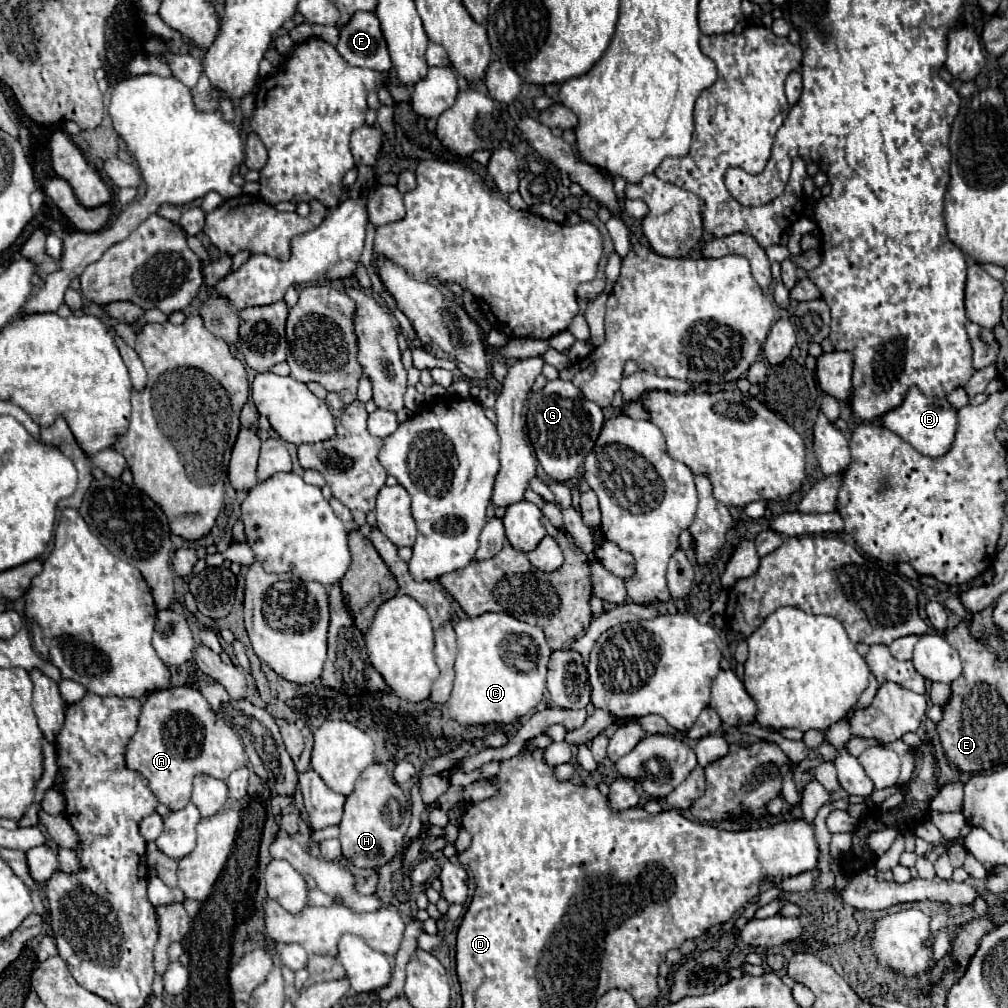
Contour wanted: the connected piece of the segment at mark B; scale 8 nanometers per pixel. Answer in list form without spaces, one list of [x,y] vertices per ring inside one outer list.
[[[910,387],[902,403],[892,411],[884,413],[880,421],[884,427],[898,433],[904,441],[914,445],[914,449],[928,457],[940,457],[942,453],[946,453],[956,433],[956,411],[950,409],[950,403],[942,397],[926,397],[918,391],[918,387]]]

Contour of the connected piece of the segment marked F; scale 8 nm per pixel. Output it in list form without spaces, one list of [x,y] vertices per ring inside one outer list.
[[[356,11],[352,19],[340,27],[340,37],[334,49],[348,65],[368,67],[376,71],[392,69],[380,21],[374,13]]]

